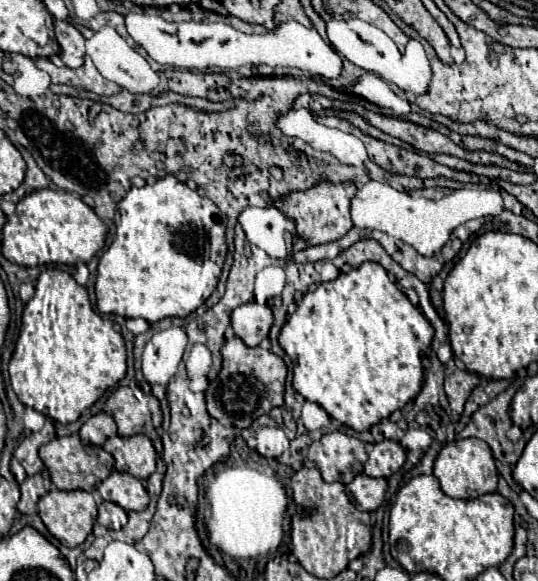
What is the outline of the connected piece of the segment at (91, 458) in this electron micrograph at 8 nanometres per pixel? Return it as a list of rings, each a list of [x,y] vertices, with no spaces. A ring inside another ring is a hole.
[[[78,435],[68,437],[56,437],[50,443],[40,447],[40,459],[46,465],[52,483],[58,489],[72,491],[72,489],[84,489],[94,491],[98,481],[103,481],[111,473],[113,463],[107,460],[114,460],[113,457],[102,447],[82,445]],[[106,460],[106,461],[105,461]]]

